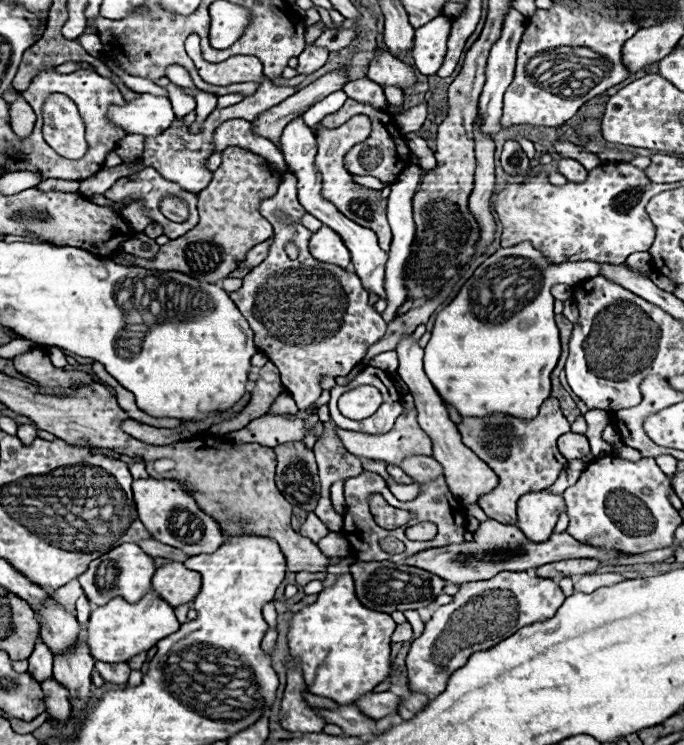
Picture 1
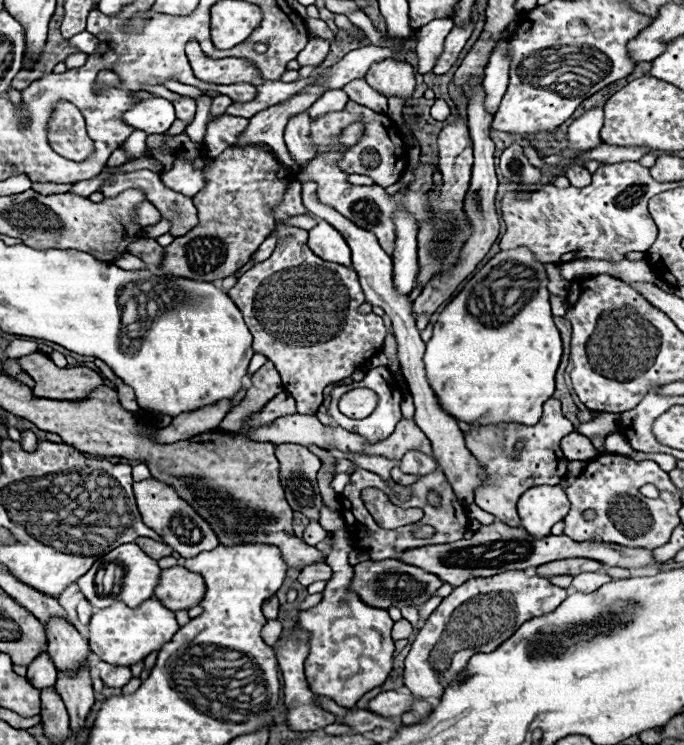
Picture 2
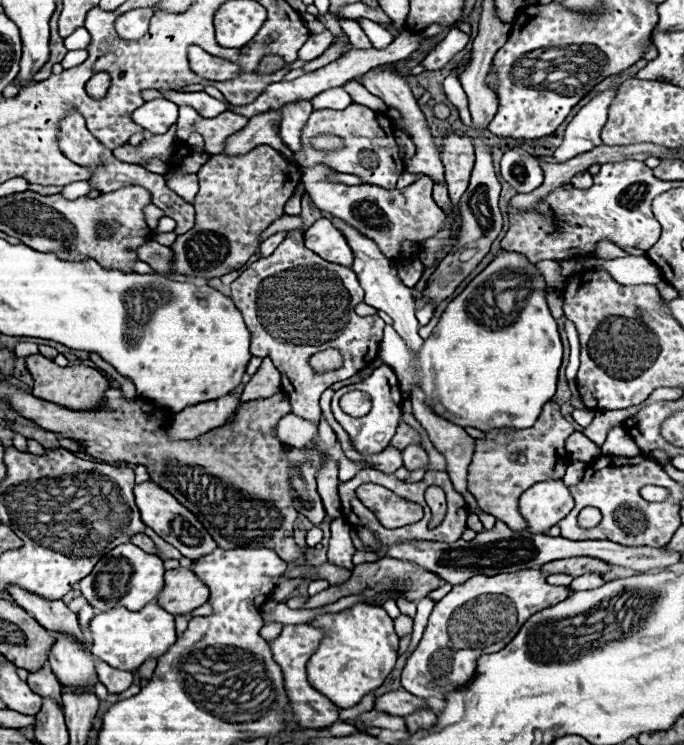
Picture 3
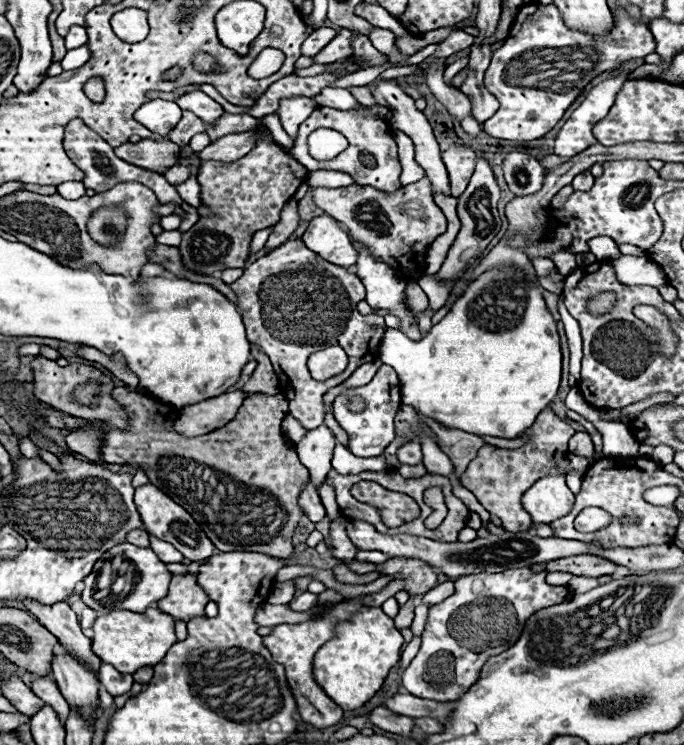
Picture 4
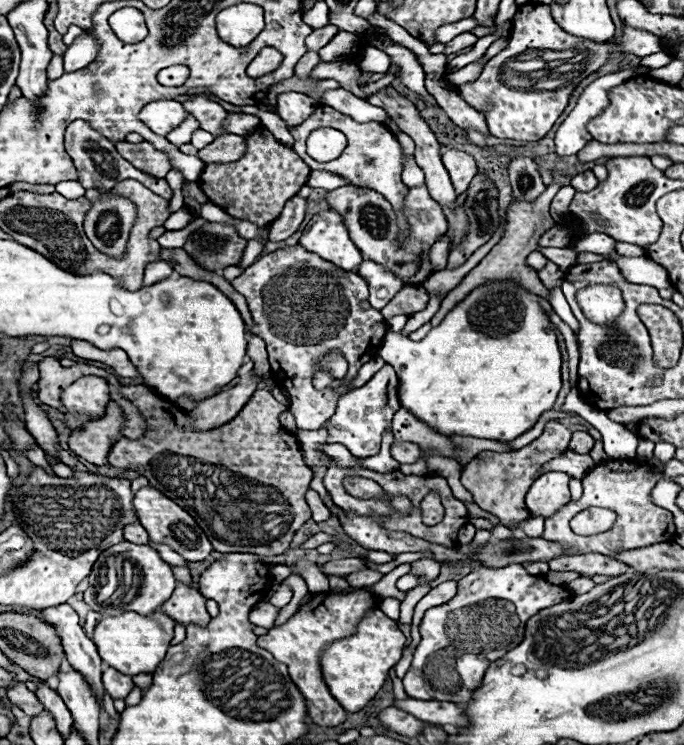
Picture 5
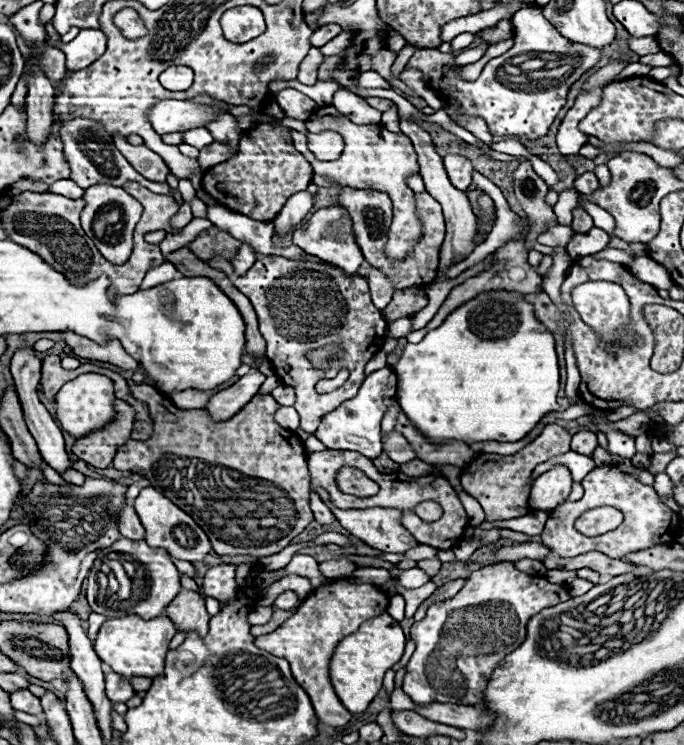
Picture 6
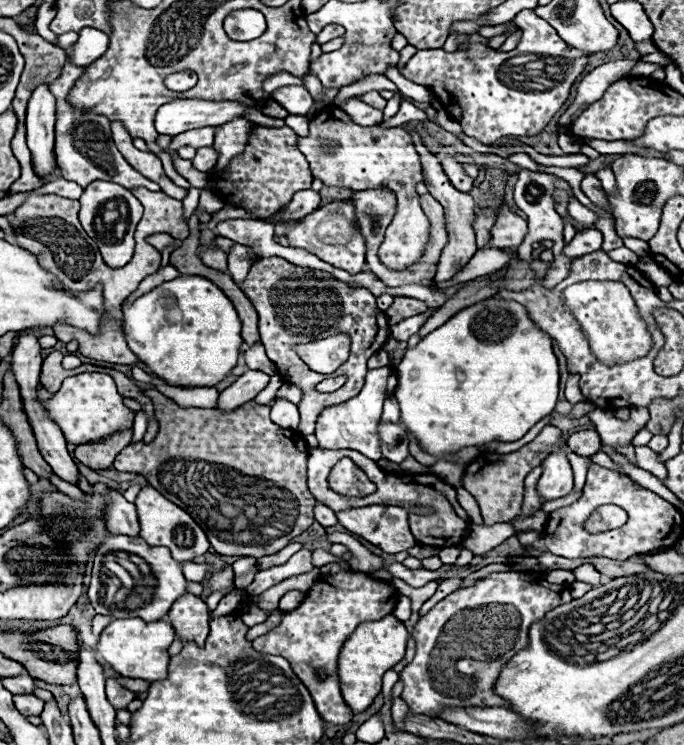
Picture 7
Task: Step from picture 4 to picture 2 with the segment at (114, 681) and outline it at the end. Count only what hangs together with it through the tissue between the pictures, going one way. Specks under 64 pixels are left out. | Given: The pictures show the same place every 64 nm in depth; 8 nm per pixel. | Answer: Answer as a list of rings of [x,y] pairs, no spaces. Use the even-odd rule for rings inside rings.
[[[98,662],[96,668],[100,670],[100,678],[104,680],[106,686],[112,686],[112,688],[122,688],[130,682],[132,678],[132,672],[130,668],[124,668],[124,666],[112,666],[112,664],[104,664],[104,662]]]

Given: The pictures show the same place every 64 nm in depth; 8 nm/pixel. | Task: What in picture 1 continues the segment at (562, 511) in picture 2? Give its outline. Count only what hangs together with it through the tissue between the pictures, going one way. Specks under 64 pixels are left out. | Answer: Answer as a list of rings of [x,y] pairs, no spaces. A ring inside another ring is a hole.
[[[544,490],[530,492],[518,500],[518,528],[532,542],[544,542],[554,532],[558,514],[566,508],[564,498]]]

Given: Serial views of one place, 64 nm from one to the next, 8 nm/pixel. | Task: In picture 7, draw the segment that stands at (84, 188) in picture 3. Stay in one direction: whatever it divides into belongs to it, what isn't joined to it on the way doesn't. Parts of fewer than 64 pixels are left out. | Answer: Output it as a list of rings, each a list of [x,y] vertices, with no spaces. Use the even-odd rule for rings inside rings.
[[[58,178],[54,182],[44,184],[40,190],[34,190],[34,192],[38,192],[38,194],[58,194],[58,196],[64,196],[64,198],[70,198],[70,200],[80,200],[82,190],[84,190],[82,186],[68,182],[64,178]]]

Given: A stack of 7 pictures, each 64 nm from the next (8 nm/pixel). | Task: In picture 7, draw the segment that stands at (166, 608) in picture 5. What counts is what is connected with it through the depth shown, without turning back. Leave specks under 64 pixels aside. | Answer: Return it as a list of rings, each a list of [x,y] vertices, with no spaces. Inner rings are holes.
[[[190,592],[180,596],[180,600],[176,600],[176,604],[172,604],[172,608],[168,612],[168,620],[184,642],[192,640],[192,642],[204,646],[204,640],[210,632],[210,628],[208,628],[210,612],[200,596],[194,596]]]

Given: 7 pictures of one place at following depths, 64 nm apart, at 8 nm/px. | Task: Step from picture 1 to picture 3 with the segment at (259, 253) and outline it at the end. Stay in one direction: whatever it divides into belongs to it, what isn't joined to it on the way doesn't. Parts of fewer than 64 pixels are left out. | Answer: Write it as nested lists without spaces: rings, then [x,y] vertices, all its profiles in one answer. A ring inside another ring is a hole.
[[[276,232],[274,236],[270,236],[268,240],[264,240],[262,244],[260,244],[260,248],[258,248],[258,252],[260,252],[260,258],[268,258],[274,250],[276,250],[276,246],[280,244],[280,240],[284,240],[284,232]]]

